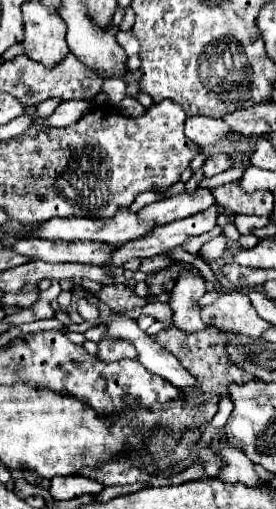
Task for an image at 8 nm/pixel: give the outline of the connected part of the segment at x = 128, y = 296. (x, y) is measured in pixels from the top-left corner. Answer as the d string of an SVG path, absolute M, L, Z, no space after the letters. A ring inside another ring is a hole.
M108 284L108 286L102 286L102 288L100 288L100 290L96 290L96 292L88 290L88 294L86 294L84 298L88 298L88 296L96 296L100 302L106 302L106 306L110 306L110 308L114 308L114 310L118 310L118 312L134 310L134 308L140 308L140 306L144 306L144 304L146 304L146 300L144 300L144 298L136 296L136 294L134 294L128 286L124 286L124 284Z

